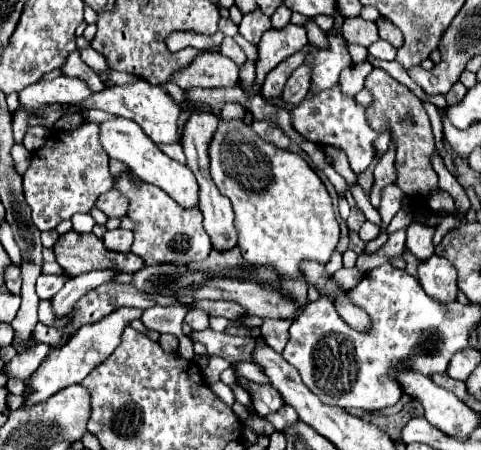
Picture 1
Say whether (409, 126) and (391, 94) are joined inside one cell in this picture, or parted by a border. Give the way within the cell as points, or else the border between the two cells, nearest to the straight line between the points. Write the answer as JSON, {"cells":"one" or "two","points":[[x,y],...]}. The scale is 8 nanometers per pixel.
{"cells":"one","points":[[401,110]]}

